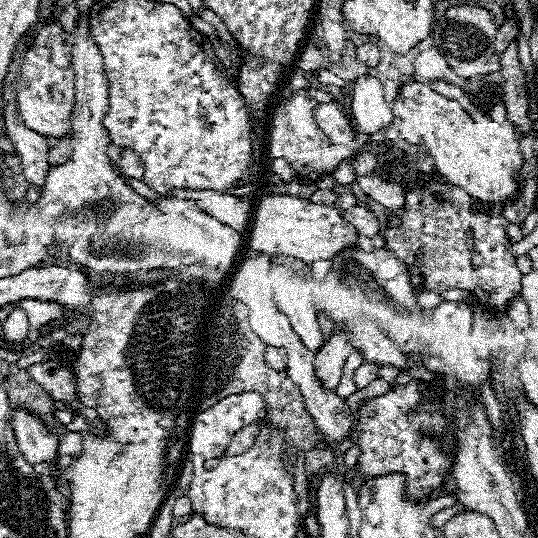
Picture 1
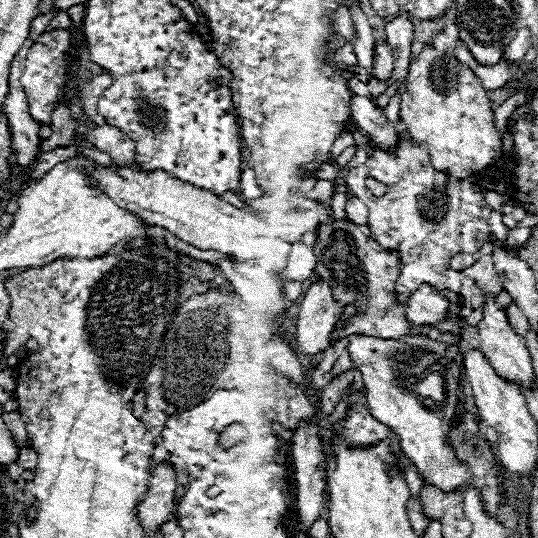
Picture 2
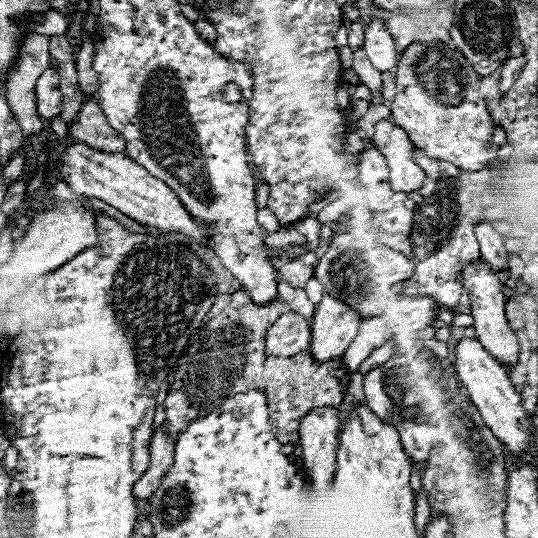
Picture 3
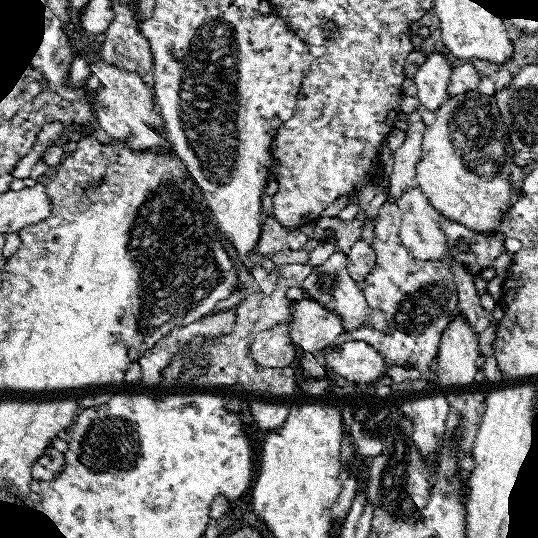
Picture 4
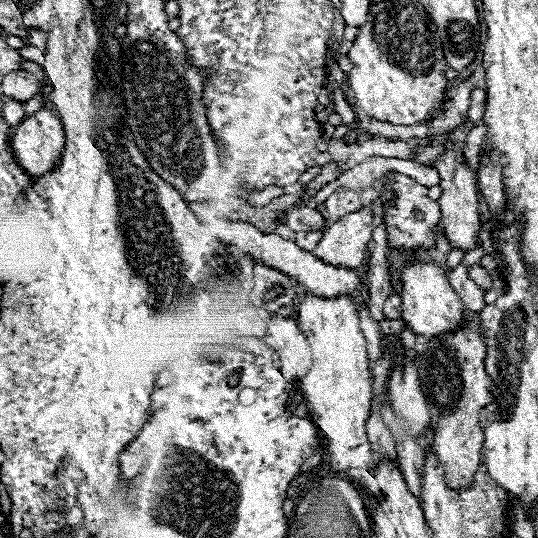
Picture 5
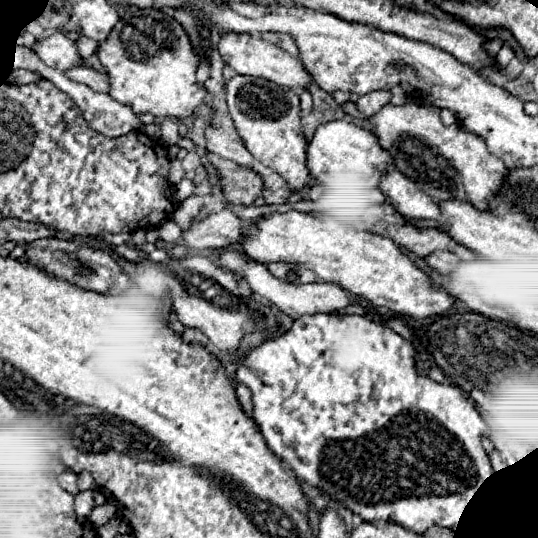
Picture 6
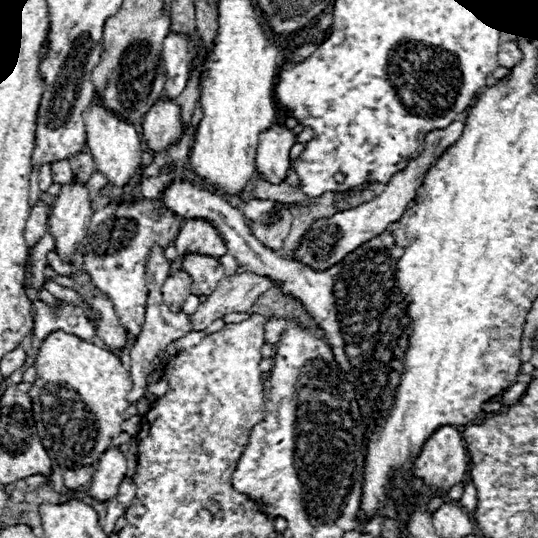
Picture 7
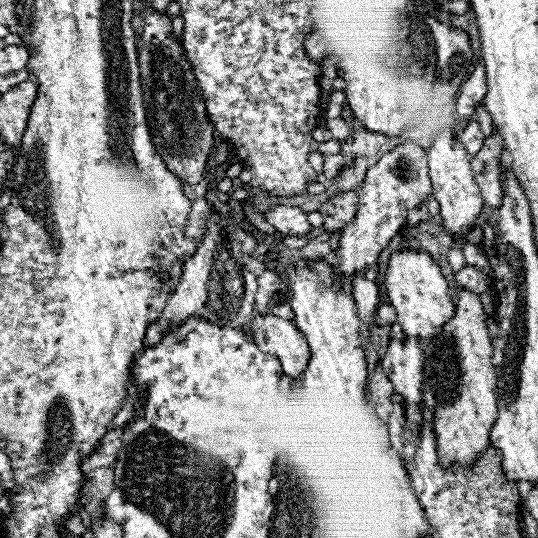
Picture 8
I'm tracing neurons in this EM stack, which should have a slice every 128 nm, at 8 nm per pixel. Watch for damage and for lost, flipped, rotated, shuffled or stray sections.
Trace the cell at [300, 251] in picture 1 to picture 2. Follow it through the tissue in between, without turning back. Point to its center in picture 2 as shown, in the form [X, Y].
[192, 214]

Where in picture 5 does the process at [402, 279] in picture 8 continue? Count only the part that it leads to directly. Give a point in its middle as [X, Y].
[430, 307]

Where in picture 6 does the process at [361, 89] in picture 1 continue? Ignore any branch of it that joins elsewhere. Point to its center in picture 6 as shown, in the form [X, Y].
[60, 51]

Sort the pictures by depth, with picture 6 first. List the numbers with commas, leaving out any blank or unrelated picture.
6, 8, 5, 7, 4, 3, 2, 1

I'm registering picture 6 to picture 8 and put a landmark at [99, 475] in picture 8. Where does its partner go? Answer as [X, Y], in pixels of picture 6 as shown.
[351, 523]

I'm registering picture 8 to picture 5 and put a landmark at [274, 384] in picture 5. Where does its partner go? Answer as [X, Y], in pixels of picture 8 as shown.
[265, 382]

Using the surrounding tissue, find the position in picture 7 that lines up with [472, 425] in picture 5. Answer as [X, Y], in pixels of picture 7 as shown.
[118, 44]

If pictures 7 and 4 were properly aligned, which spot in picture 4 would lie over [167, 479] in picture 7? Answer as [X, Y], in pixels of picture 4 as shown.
[371, 59]

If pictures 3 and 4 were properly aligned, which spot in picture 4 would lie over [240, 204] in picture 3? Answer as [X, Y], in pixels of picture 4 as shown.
[254, 189]

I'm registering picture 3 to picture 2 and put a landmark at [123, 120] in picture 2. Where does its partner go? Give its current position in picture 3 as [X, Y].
[140, 131]

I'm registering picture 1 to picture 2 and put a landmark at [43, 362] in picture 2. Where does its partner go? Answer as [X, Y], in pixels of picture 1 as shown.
[65, 344]

